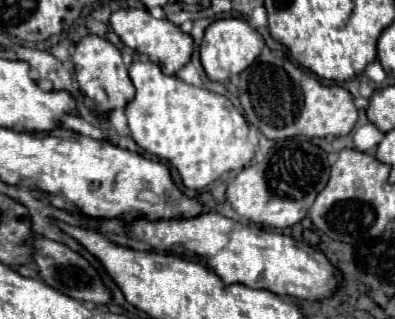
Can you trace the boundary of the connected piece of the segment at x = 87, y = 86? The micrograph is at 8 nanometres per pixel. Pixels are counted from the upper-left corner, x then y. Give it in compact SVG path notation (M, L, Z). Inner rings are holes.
M85 36L73 52L73 64L75 64L75 80L79 82L81 92L93 102L93 110L101 116L107 116L115 108L125 108L135 98L133 82L127 74L127 68L121 60L119 50L99 36Z

